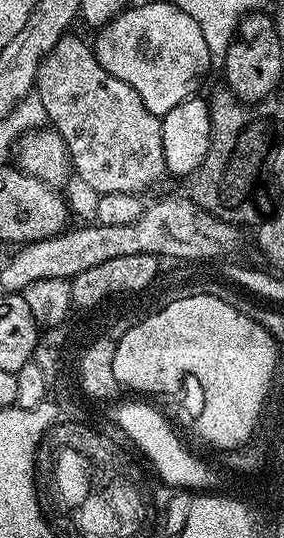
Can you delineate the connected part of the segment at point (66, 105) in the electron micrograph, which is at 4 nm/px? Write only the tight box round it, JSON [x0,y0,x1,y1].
[36,32,166,195]

